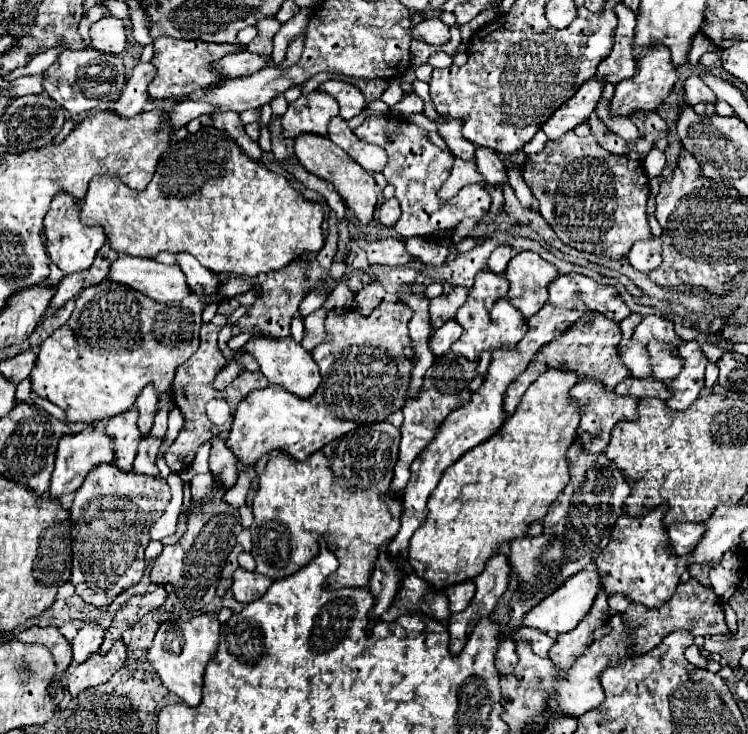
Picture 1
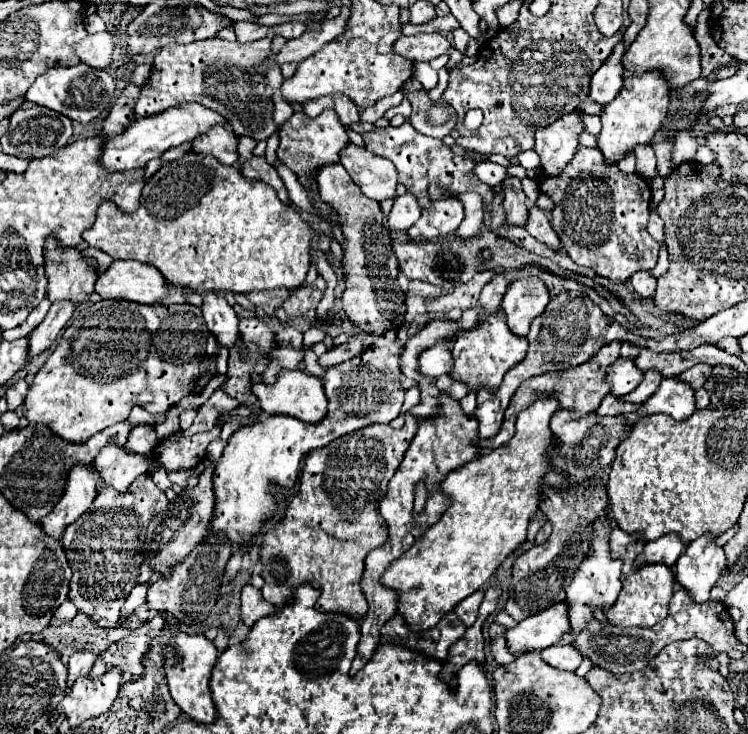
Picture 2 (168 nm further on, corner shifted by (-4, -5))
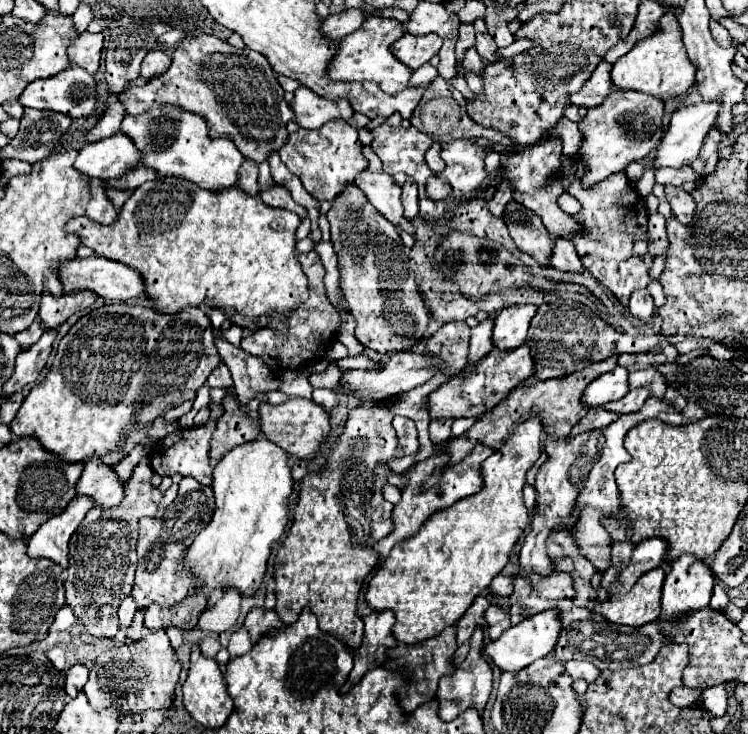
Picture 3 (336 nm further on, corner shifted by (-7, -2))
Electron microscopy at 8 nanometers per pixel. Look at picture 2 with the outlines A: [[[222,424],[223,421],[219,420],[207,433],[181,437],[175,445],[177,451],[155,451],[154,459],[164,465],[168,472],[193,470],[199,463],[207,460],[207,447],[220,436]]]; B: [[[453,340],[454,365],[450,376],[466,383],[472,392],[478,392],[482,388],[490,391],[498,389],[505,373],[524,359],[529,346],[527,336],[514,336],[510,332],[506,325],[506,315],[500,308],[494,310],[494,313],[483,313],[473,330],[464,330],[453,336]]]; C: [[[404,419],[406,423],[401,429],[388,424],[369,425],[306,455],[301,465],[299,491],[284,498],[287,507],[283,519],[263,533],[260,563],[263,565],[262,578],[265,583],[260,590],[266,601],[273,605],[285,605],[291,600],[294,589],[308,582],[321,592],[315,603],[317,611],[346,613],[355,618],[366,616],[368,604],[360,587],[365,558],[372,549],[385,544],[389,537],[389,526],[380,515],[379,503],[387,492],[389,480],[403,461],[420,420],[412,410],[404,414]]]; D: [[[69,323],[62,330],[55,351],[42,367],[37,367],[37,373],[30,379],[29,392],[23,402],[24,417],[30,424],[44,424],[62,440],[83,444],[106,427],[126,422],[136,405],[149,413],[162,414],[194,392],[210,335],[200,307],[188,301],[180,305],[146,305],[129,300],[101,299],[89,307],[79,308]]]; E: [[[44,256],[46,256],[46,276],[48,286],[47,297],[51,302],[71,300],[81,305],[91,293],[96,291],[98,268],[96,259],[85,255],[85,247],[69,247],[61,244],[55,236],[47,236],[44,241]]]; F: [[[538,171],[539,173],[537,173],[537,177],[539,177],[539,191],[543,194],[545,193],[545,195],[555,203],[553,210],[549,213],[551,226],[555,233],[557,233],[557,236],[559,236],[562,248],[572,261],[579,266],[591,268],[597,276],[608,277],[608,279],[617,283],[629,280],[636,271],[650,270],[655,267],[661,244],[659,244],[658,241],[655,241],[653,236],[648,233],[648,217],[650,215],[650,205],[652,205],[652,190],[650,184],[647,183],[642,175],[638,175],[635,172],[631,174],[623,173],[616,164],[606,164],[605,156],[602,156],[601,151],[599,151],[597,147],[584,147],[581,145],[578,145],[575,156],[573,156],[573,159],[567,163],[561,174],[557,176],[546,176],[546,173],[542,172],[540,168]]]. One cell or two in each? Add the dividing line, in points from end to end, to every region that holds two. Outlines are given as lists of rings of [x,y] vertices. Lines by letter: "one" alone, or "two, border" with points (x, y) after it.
A: one
B: one
C: one
D: one
E: one
F: one

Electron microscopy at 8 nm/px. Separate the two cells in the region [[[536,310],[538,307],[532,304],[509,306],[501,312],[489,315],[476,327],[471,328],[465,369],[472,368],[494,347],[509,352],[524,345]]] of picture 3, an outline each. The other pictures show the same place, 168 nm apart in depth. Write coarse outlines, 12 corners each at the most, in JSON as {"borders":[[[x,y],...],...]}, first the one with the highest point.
{"borders":[[[509,306],[493,317],[492,344],[509,352],[526,342],[537,306]],[[493,317],[471,328],[465,369],[485,358],[492,344]]]}

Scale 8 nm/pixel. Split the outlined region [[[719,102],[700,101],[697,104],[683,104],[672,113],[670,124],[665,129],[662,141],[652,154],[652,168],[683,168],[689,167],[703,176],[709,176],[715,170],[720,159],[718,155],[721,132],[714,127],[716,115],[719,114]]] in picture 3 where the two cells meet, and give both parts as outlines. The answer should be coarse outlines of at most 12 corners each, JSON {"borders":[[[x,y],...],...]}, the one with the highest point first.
{"borders":[[[719,102],[683,104],[672,113],[652,168],[696,161]],[[711,128],[702,141],[696,161],[689,162],[704,178],[712,174],[720,159],[721,132]]]}

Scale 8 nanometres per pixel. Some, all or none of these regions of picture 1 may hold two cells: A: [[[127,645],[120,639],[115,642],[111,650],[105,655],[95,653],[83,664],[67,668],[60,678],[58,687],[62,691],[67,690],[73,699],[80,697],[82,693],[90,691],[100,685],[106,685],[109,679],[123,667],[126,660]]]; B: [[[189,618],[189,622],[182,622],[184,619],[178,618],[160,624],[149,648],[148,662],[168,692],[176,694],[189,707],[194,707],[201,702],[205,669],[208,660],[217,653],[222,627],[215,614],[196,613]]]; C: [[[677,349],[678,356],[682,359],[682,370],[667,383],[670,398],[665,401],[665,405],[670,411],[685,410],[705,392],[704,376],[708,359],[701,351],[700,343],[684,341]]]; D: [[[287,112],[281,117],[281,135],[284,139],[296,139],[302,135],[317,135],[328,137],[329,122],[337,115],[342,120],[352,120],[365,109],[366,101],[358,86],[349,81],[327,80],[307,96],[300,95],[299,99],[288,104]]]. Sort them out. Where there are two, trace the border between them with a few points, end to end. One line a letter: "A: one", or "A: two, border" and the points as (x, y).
A: one
B: one
C: one
D: two, border (317, 90), (328, 93), (338, 103), (338, 115)

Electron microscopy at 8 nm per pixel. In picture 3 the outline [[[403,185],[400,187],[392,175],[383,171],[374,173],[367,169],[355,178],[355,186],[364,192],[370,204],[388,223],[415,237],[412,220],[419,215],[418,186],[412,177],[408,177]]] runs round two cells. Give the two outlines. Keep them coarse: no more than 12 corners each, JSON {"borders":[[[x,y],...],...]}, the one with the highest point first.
{"borders":[[[386,172],[355,178],[370,204],[400,232],[415,237],[404,219],[401,187]],[[412,177],[401,186],[404,219],[419,215],[419,192]]]}

